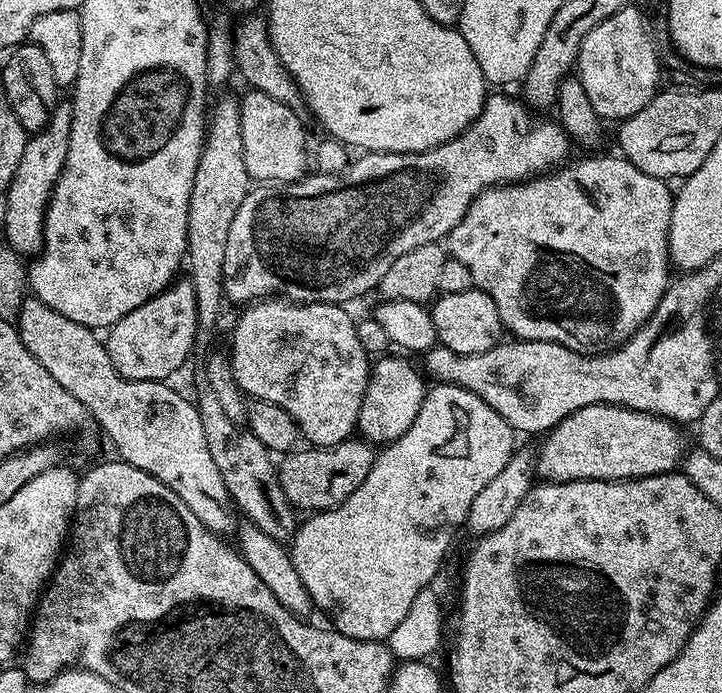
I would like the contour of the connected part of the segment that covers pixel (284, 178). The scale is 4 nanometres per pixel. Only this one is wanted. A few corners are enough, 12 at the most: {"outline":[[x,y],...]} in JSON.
{"outline":[[255,90],[239,97],[242,154],[256,182],[305,175],[301,113]]}

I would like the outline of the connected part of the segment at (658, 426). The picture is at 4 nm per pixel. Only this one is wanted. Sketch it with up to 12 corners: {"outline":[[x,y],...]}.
{"outline":[[595,404],[534,452],[541,481],[675,472],[681,425]]}

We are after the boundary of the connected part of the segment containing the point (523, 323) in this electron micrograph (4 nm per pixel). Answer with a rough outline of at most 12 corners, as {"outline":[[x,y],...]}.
{"outline":[[619,155],[485,188],[446,252],[518,340],[597,355],[670,283]]}

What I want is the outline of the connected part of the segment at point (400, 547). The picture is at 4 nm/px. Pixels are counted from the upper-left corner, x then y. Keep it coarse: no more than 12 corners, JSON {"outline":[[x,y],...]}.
{"outline":[[427,389],[294,570],[335,631],[387,641],[514,451]]}

